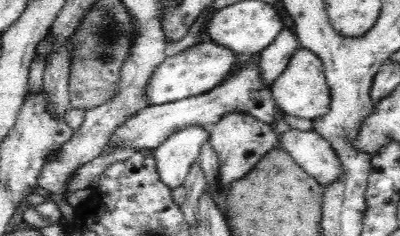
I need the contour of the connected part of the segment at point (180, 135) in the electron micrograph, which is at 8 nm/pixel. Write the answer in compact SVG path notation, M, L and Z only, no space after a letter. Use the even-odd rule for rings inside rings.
M188 125L154 149L159 178L170 189L183 186L193 163L200 163L201 145L210 138L208 126Z

